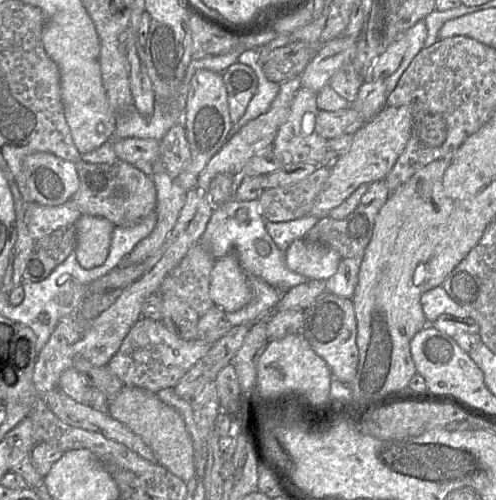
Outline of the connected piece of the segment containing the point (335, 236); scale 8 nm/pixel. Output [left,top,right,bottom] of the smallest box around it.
[304,180,389,257]

